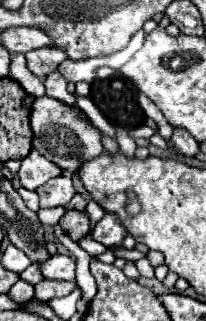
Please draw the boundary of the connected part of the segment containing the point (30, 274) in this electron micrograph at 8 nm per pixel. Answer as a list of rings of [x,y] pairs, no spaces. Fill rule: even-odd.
[[[30,264],[30,266],[20,274],[20,278],[22,278],[22,280],[28,280],[30,284],[38,284],[40,280],[44,280],[44,276],[42,276],[42,272],[40,272],[40,266],[36,266],[36,264]]]

